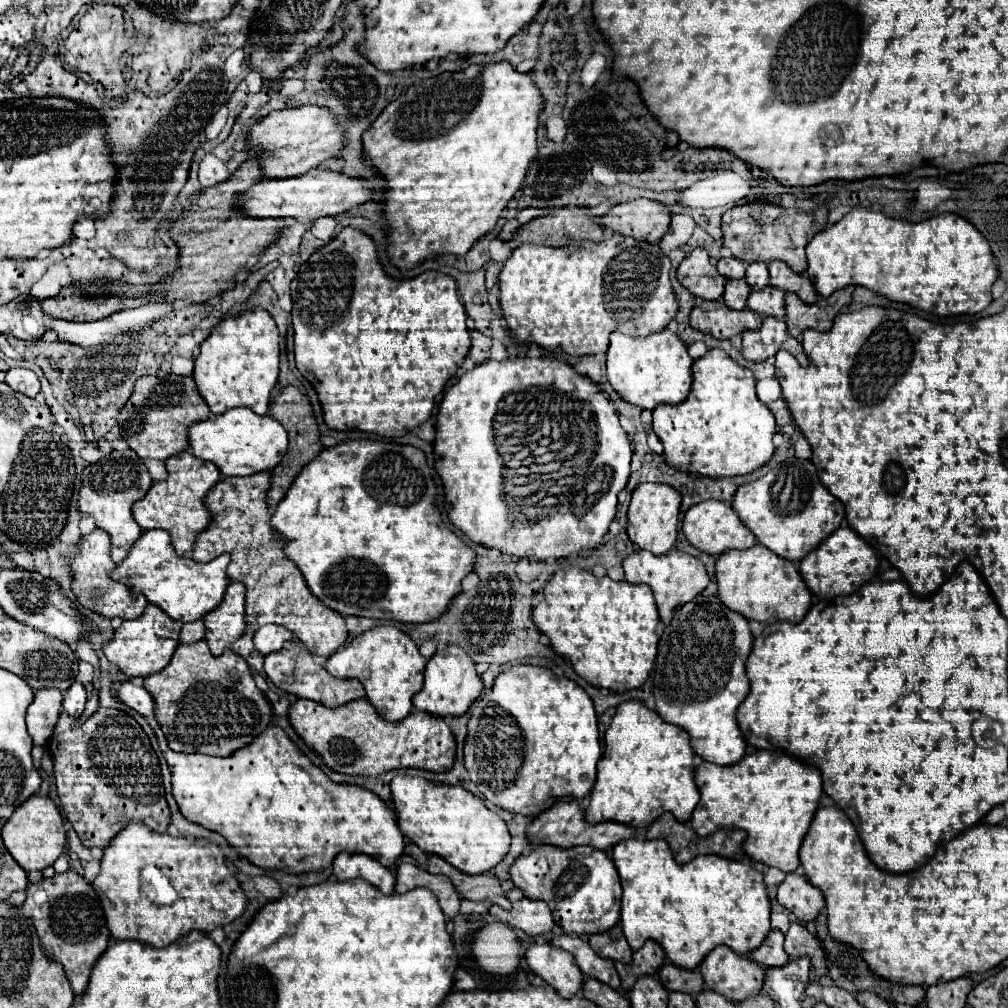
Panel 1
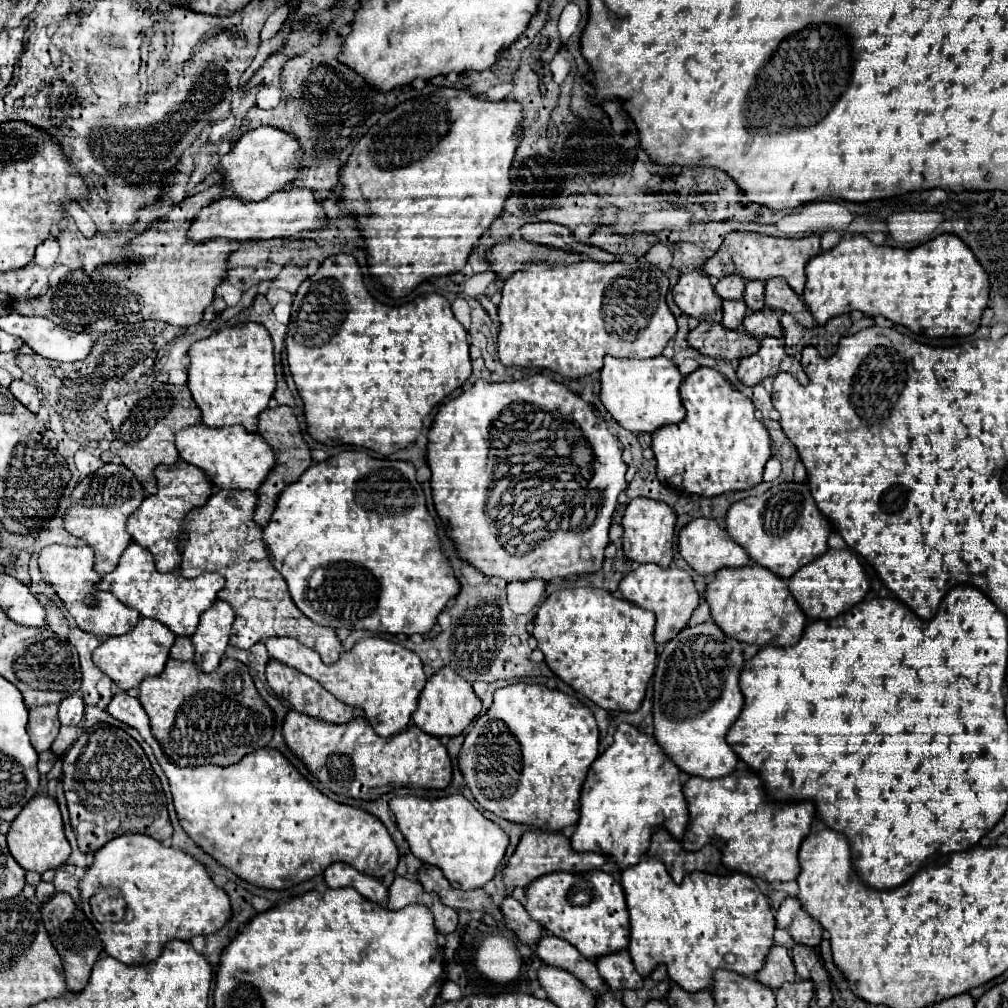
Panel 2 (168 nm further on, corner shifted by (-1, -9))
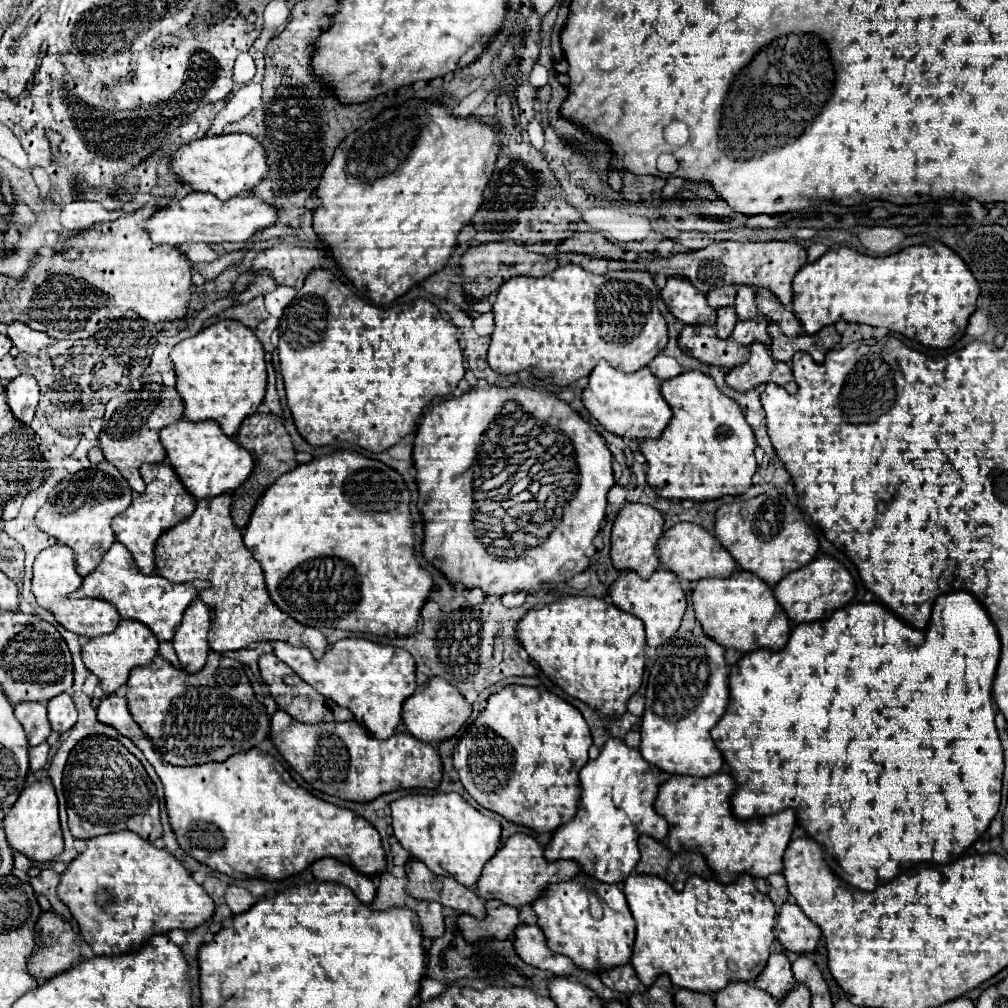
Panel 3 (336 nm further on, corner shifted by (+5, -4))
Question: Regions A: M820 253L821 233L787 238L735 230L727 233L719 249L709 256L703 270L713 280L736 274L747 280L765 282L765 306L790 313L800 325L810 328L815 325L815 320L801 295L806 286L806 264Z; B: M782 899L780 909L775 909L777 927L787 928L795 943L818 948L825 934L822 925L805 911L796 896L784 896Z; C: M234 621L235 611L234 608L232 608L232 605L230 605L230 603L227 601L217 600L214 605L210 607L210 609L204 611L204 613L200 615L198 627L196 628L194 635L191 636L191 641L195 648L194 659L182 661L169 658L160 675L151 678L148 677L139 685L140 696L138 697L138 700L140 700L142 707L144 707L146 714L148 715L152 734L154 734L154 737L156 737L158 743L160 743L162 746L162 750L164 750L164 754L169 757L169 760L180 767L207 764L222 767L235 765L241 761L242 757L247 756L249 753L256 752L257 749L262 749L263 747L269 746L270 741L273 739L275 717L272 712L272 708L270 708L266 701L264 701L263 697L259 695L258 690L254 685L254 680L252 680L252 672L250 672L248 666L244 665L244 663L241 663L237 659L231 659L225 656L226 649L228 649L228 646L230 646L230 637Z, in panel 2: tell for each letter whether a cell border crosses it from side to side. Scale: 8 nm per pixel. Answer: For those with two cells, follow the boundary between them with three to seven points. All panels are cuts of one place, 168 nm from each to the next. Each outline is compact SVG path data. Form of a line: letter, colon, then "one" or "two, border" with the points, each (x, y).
A: two, border (764, 281), (772, 276), (781, 276), (800, 296)
B: one
C: two, border (224, 655), (219, 660), (217, 667), (209, 672), (199, 670), (193, 659)

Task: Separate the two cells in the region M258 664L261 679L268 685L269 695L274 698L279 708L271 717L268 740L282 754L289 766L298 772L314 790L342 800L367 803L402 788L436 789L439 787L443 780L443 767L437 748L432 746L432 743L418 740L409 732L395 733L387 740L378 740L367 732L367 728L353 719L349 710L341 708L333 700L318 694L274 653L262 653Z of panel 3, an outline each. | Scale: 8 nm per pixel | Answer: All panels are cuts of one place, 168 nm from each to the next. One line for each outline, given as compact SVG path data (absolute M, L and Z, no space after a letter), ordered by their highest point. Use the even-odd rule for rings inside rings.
M262 653L258 661L261 679L269 687L269 695L274 698L278 708L288 712L294 721L313 725L319 722L347 722L353 720L353 715L346 708L341 708L333 700L318 694L310 684L304 682L288 664L283 663L274 653Z
M278 709L270 720L268 740L282 754L289 766L298 772L314 790L342 800L367 803L402 788L436 789L443 780L441 757L432 743L418 740L409 732L395 733L387 740L378 740L355 719L347 722L319 722L319 724L306 725L294 721L288 712Z

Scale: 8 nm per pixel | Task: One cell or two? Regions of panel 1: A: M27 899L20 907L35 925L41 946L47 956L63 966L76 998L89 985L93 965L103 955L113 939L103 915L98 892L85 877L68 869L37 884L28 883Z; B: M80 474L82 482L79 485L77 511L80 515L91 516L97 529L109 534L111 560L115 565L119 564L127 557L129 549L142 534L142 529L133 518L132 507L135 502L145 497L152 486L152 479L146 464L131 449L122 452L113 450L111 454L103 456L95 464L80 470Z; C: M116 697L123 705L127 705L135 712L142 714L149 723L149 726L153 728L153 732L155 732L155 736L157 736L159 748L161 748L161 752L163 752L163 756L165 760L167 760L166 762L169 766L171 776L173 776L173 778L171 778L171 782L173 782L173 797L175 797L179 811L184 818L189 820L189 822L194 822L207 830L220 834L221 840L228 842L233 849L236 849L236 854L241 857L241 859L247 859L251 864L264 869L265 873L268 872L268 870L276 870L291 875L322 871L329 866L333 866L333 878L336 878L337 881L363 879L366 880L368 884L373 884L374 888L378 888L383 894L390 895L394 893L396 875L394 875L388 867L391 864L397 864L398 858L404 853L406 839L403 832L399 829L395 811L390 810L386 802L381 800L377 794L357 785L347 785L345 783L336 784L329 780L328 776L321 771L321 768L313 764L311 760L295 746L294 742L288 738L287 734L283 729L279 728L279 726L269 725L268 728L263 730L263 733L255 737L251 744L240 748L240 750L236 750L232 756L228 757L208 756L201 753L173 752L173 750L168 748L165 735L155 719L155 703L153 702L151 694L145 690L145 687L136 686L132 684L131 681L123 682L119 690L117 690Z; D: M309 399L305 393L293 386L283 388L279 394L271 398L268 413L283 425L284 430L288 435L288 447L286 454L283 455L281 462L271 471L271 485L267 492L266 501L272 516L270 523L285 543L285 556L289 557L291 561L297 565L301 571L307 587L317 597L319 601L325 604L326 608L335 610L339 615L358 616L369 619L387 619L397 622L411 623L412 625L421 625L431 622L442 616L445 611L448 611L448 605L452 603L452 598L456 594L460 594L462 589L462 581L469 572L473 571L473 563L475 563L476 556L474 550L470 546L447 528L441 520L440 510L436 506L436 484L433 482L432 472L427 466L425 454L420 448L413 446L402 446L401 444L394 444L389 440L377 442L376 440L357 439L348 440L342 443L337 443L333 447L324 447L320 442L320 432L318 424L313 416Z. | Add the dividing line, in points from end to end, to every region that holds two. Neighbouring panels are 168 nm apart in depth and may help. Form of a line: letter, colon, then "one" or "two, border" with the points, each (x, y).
A: one
B: one
C: two, border (332, 865), (333, 859), (341, 851), (346, 850), (348, 852), (365, 853), (387, 867)
D: two, border (324, 447), (294, 477), (274, 511)

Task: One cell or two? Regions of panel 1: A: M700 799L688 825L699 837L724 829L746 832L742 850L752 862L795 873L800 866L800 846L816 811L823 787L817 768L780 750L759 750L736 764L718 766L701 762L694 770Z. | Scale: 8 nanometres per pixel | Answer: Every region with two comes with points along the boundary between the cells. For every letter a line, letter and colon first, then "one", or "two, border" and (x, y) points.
A: one

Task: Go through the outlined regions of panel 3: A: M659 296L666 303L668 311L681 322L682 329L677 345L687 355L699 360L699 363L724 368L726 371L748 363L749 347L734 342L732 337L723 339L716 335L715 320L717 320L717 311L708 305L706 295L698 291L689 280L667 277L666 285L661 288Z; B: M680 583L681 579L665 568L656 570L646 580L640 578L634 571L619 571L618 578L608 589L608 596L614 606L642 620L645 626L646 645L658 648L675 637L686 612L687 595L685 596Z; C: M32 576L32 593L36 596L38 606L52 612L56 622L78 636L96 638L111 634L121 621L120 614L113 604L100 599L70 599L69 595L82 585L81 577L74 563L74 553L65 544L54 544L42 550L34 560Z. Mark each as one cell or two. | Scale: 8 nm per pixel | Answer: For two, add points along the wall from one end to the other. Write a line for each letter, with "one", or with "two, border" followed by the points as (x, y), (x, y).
A: two, border (714, 325), (684, 324), (682, 326)
B: one
C: one

